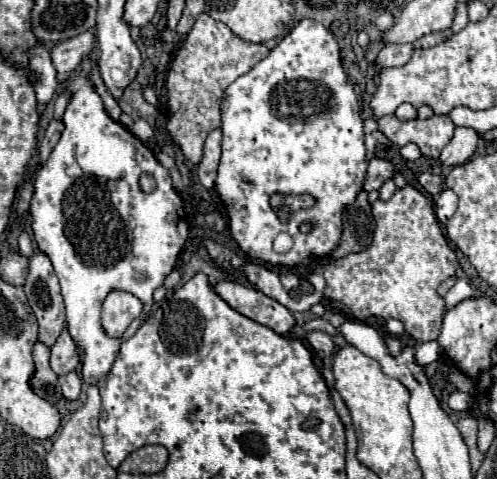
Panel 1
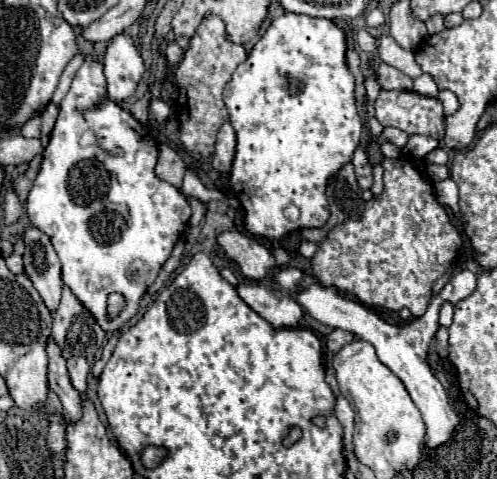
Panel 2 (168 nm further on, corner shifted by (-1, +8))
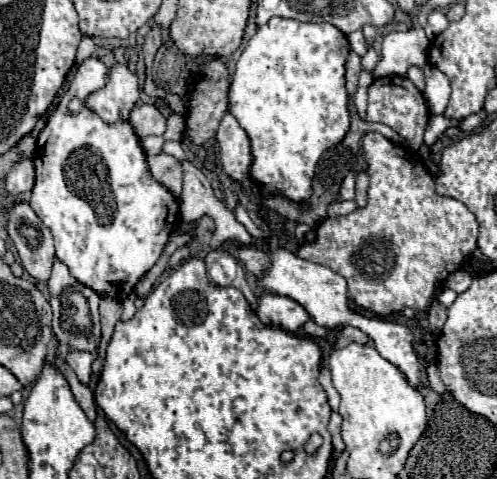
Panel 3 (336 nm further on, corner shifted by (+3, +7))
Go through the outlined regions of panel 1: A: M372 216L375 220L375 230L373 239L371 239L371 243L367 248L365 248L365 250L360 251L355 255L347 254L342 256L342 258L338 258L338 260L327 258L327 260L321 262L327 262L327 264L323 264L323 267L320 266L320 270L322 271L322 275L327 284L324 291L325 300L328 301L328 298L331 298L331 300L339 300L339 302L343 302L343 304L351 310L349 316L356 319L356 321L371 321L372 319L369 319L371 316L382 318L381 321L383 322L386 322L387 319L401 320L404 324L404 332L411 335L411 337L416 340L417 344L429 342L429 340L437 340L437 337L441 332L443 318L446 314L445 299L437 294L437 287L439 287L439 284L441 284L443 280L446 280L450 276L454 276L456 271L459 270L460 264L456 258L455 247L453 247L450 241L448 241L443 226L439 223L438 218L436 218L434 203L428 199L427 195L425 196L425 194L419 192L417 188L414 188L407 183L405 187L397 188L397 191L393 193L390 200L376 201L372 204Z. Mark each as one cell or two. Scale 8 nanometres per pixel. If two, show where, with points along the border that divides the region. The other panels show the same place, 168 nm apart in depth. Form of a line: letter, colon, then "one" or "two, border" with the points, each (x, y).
A: one

